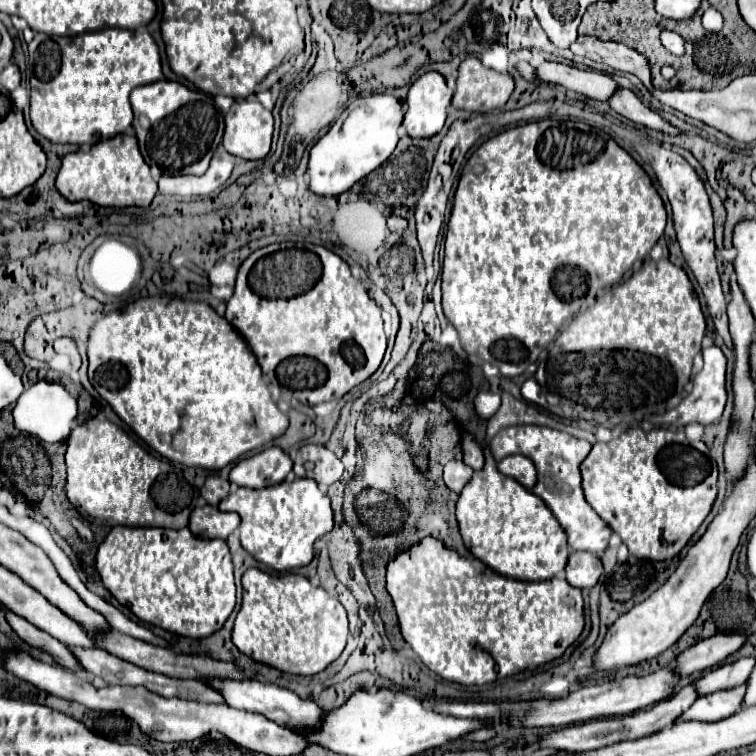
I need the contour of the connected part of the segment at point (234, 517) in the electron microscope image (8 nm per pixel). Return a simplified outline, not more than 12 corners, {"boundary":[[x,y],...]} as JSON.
{"boundary":[[196,508],[190,532],[196,538],[226,540],[240,524],[234,512]]}

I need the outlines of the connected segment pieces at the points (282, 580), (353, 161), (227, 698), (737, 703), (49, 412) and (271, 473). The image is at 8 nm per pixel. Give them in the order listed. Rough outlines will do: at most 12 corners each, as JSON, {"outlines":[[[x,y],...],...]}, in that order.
{"outlines":[[[299,574],[242,576],[242,654],[300,676],[348,640],[346,610]],[[354,100],[310,152],[316,194],[342,194],[390,158],[404,106]],[[202,678],[232,708],[316,728],[322,710],[258,678]],[[746,684],[700,696],[680,720],[718,722],[742,708]],[[40,380],[14,406],[20,432],[64,442],[74,426],[76,400]],[[268,446],[244,460],[230,482],[248,488],[280,484],[292,458]]]}

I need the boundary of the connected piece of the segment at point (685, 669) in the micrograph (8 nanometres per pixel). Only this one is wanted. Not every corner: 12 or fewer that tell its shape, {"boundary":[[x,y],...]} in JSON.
{"boundary":[[744,632],[700,640],[676,658],[690,676],[714,668],[746,644]]}

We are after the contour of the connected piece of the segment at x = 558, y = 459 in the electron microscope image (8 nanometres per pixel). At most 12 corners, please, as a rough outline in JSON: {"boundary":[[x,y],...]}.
{"boundary":[[510,426],[490,442],[494,460],[534,462],[532,492],[572,552],[600,556],[612,528],[582,494],[592,446],[546,426]]}

